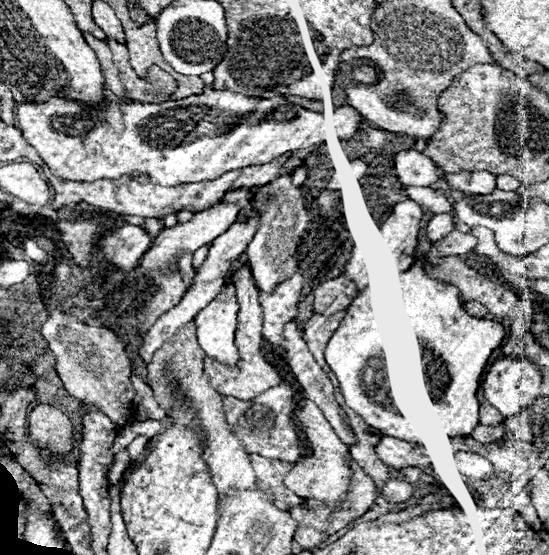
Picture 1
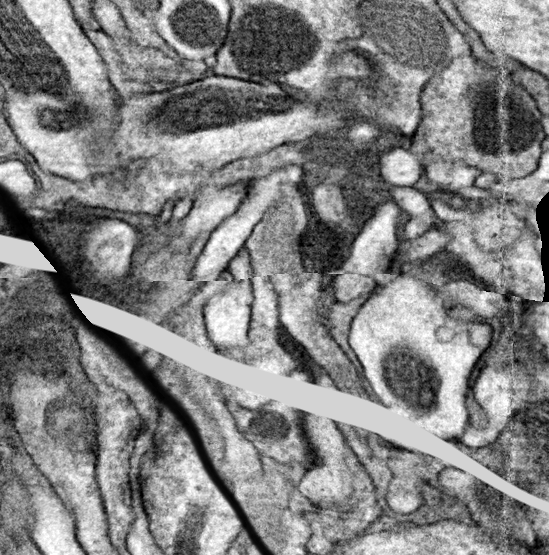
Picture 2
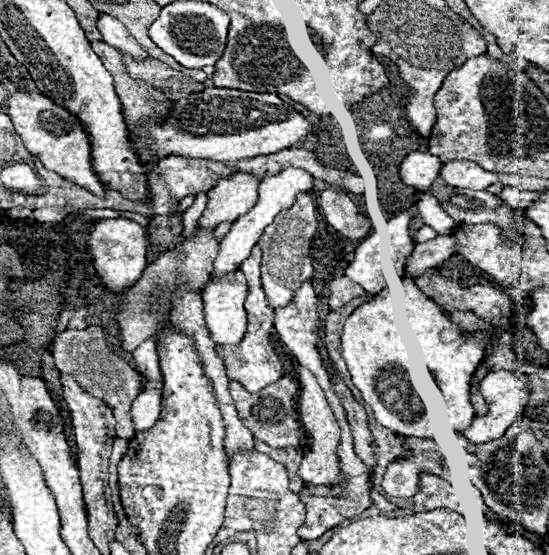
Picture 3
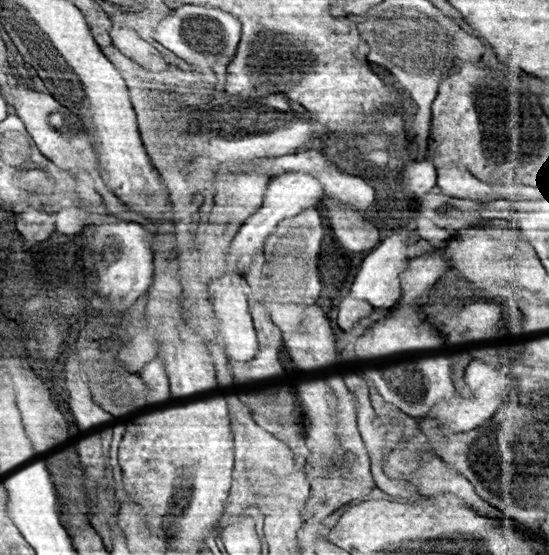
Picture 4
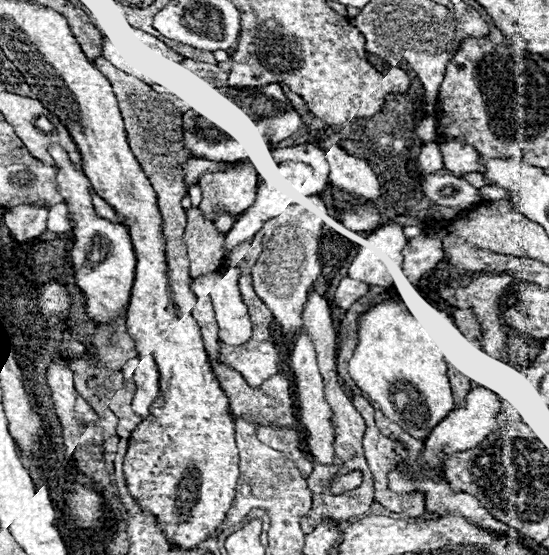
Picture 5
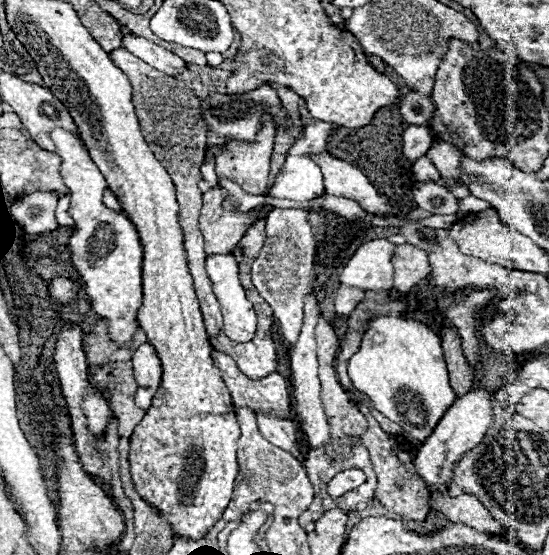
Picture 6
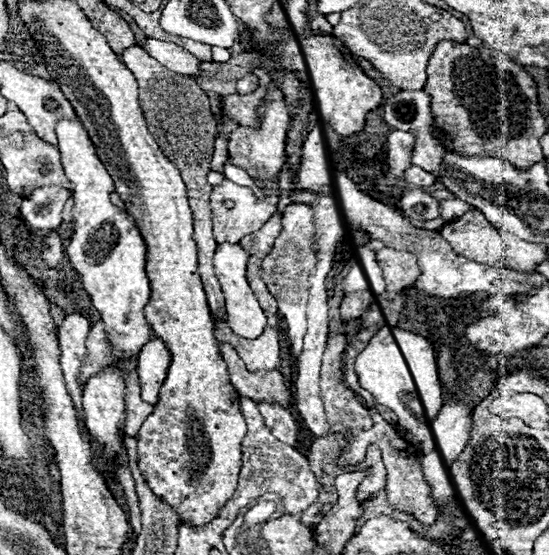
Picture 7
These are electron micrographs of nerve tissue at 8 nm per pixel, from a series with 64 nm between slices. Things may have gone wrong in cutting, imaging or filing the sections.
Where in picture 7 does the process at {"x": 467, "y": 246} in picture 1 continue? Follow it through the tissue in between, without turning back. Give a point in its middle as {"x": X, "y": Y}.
{"x": 401, "y": 268}

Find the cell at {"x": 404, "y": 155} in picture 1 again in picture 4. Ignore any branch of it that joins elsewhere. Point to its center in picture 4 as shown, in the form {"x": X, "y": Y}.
{"x": 421, "y": 177}

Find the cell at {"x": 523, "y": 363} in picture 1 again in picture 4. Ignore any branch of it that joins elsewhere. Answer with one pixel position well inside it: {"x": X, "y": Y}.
{"x": 487, "y": 386}

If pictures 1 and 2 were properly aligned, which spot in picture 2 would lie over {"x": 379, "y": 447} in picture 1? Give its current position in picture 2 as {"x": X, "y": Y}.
{"x": 389, "y": 458}

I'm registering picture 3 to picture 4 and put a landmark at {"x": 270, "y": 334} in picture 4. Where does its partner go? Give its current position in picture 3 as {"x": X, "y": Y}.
{"x": 261, "y": 317}

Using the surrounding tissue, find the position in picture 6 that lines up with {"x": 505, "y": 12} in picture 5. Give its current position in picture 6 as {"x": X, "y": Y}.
{"x": 496, "y": 21}

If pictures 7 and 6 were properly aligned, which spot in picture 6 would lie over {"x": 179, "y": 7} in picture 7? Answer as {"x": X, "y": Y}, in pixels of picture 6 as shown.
{"x": 172, "y": 10}

